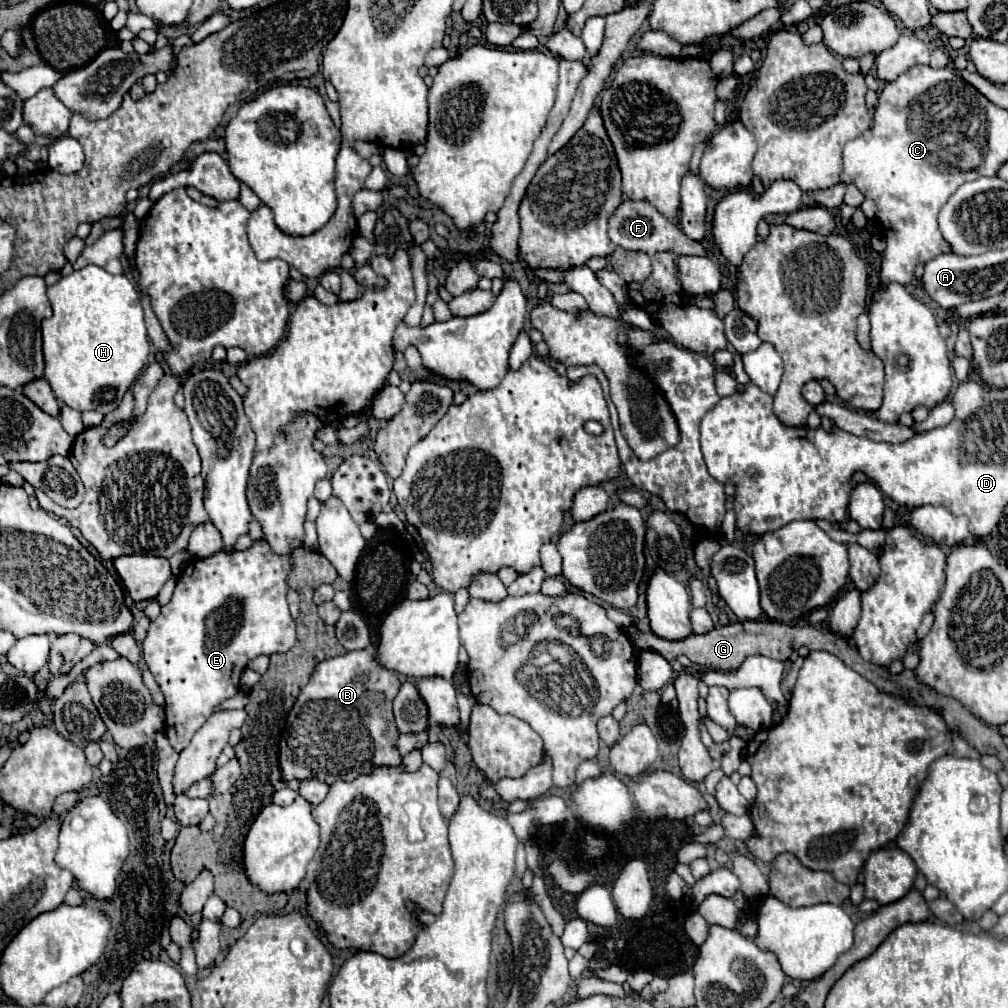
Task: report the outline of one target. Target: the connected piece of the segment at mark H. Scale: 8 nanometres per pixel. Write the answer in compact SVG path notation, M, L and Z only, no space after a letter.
M88 265L72 271L58 283L48 287L48 299L54 315L42 321L42 351L44 351L44 379L50 383L56 399L76 411L114 411L124 393L136 381L140 369L148 363L150 343L144 327L140 295L126 275L112 275L102 267Z

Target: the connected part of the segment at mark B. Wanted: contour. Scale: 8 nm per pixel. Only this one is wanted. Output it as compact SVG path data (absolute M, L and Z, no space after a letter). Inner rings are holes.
M350 651L342 657L320 661L308 681L308 685L298 695L286 723L288 723L288 739L286 735L280 741L280 771L282 781L290 783L292 779L308 781L308 779L320 779L326 785L332 785L336 781L352 781L358 775L370 775L374 767L398 767L402 763L402 757L398 753L396 741L398 741L398 727L392 715L392 701L400 691L400 679L392 673L380 667L376 663L374 653L364 651ZM366 733L370 733L372 749L366 751Z

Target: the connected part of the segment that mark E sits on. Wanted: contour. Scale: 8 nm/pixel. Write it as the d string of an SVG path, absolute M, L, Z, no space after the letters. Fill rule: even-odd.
M258 539L258 541L254 541L254 543L252 543L248 549L244 549L244 551L236 551L236 549L226 551L226 549L220 549L218 553L214 553L214 555L210 555L210 557L206 557L206 559L190 561L190 563L186 565L186 569L182 571L182 575L178 577L178 585L176 585L176 591L174 591L174 595L172 595L172 601L162 607L162 613L150 623L148 635L146 635L146 639L142 641L144 661L146 661L150 673L154 675L154 679L158 681L158 685L160 685L164 697L166 697L166 735L168 735L170 745L172 745L176 751L182 751L182 749L190 743L192 735L194 735L194 733L204 725L204 721L214 713L214 707L216 707L218 703L222 703L224 699L234 697L234 695L238 693L240 675L242 675L242 671L244 671L244 667L246 667L246 663L248 663L250 659L256 659L258 655L286 653L286 651L290 651L290 649L294 647L294 643L296 643L296 621L294 621L294 617L290 615L290 611L288 611L288 601L286 601L286 595L288 595L288 591L290 591L288 575L292 573L292 563L294 563L294 561L292 561L292 553L276 555L276 553L270 549L270 545L268 545L266 539Z

